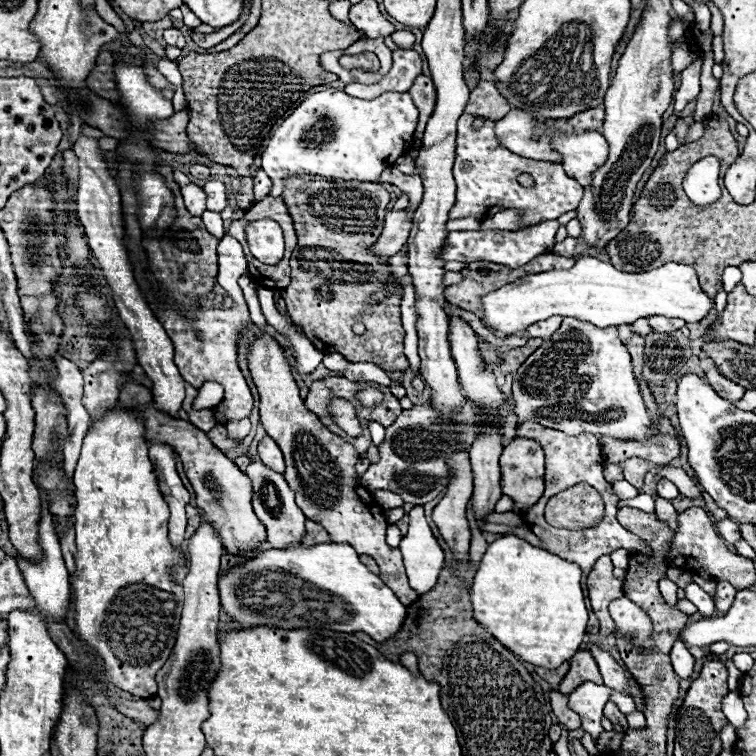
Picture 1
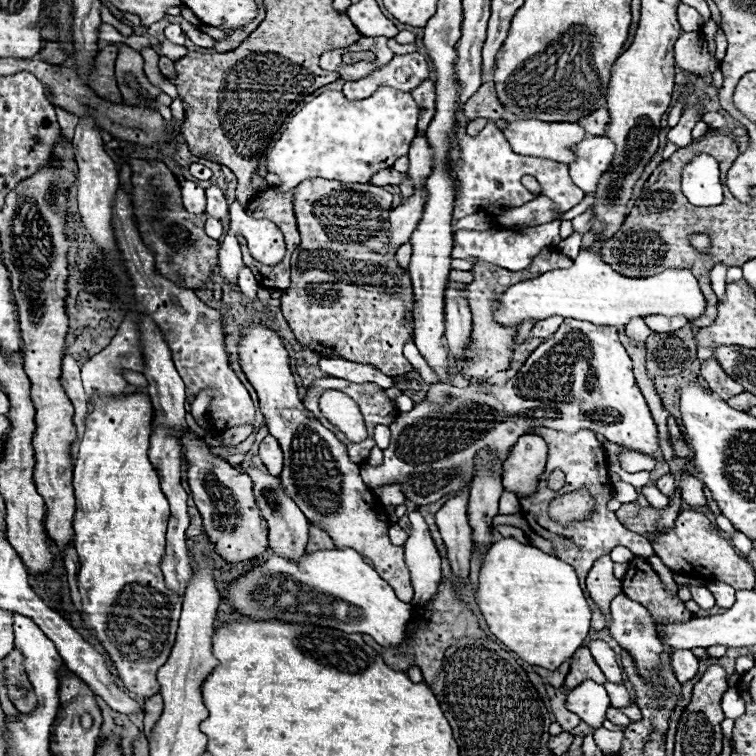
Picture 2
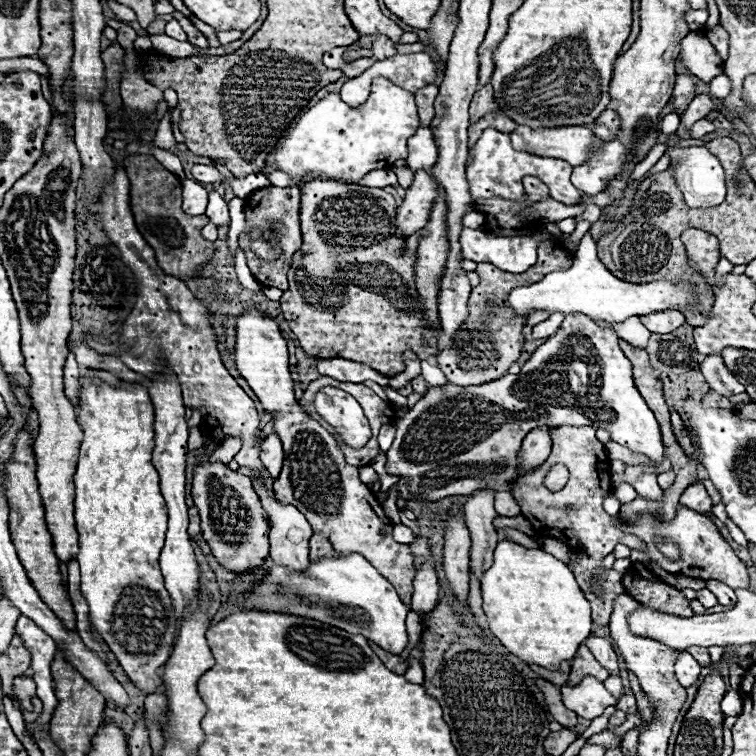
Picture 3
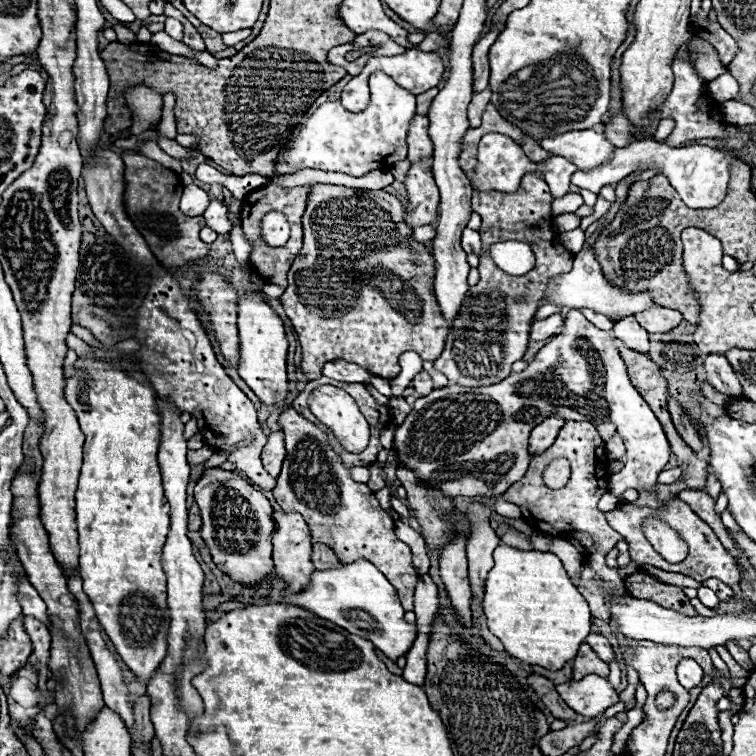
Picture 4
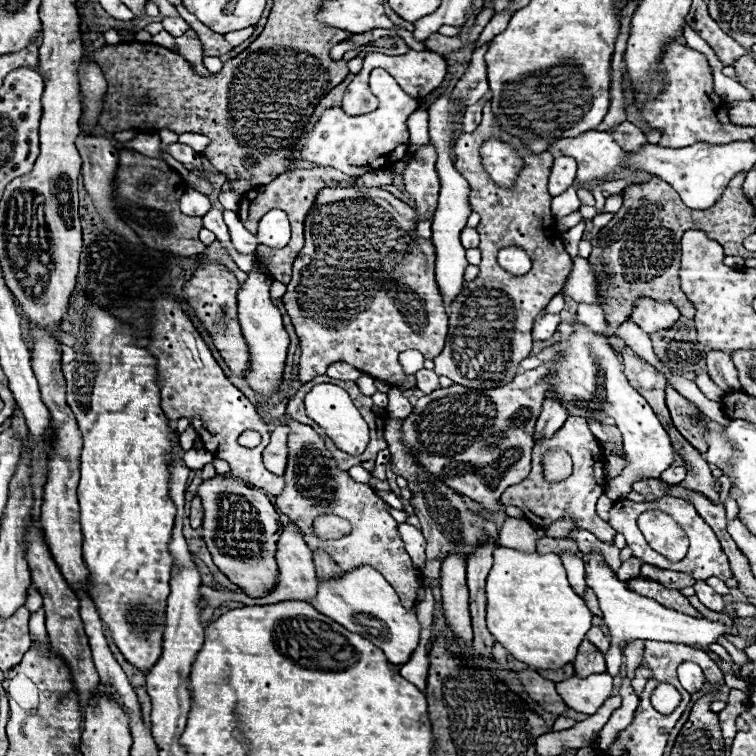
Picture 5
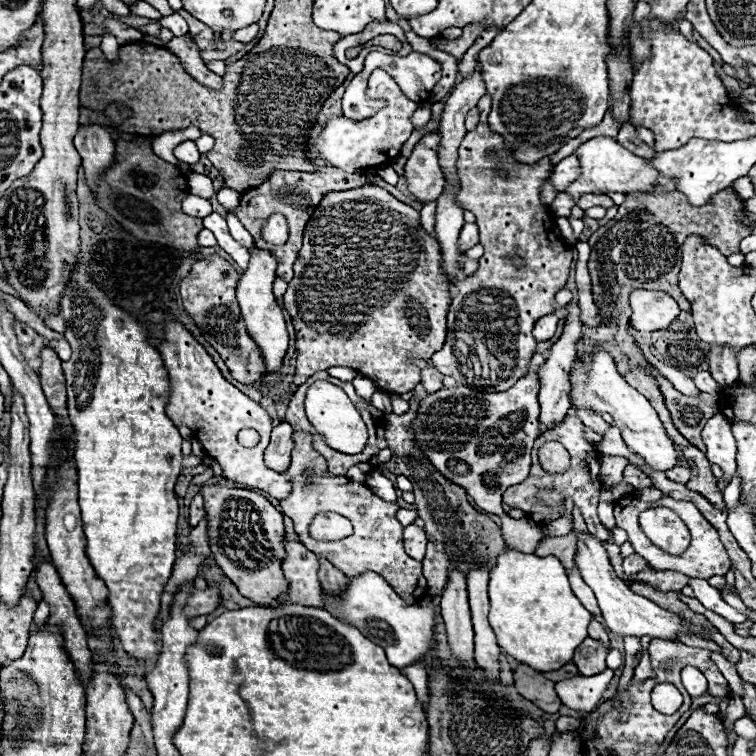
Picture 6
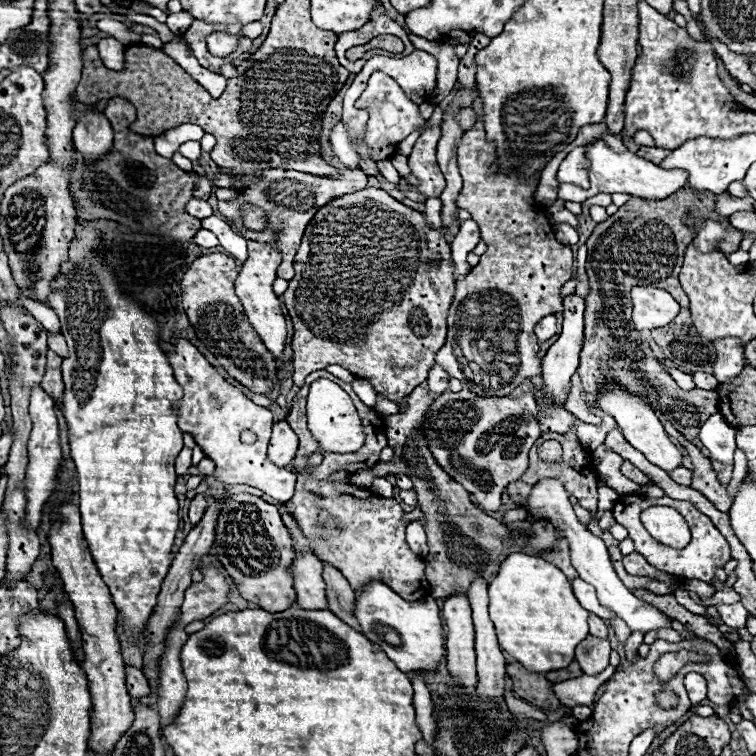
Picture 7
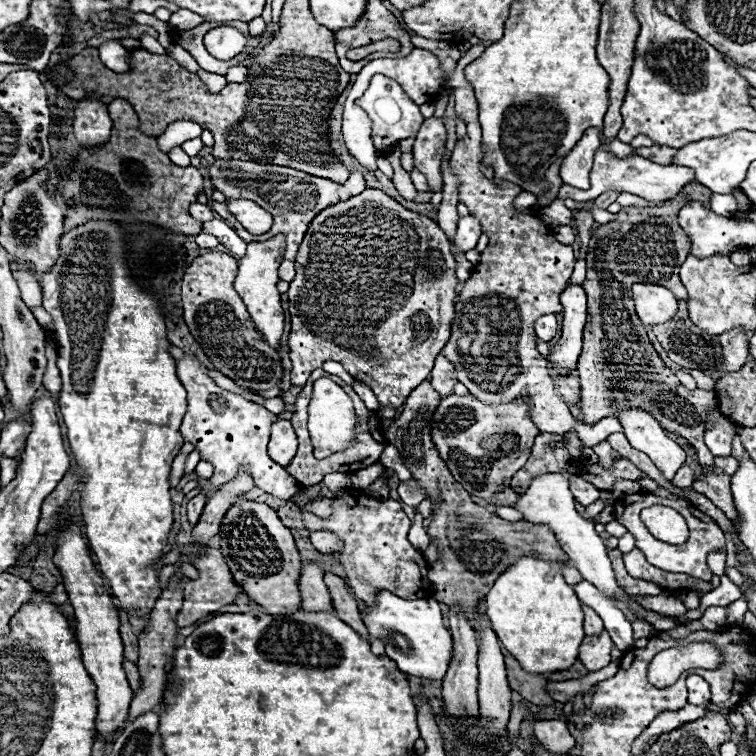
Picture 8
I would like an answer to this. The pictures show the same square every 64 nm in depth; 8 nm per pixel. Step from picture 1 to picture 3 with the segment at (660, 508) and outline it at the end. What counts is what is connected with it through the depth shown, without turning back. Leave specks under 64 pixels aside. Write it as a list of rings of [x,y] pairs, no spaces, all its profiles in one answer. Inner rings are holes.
[[[580,314],[566,316],[560,330],[550,336],[546,344],[538,346],[518,374],[506,374],[496,382],[486,382],[480,386],[432,386],[428,394],[422,396],[406,412],[406,416],[396,422],[396,438],[392,448],[386,452],[386,472],[392,476],[406,476],[410,490],[420,500],[428,502],[448,496],[470,496],[480,488],[494,488],[500,492],[506,490],[510,480],[514,480],[520,472],[518,452],[524,436],[542,424],[588,424],[594,428],[608,428],[612,432],[612,440],[626,446],[632,454],[644,454],[650,460],[650,466],[626,466],[622,476],[612,476],[612,484],[630,484],[640,496],[648,500],[662,500],[662,488],[656,484],[656,468],[666,458],[660,426],[634,386],[632,366],[618,346],[616,332],[612,328],[600,328],[588,316]],[[488,402],[498,404],[500,408],[488,408]]]

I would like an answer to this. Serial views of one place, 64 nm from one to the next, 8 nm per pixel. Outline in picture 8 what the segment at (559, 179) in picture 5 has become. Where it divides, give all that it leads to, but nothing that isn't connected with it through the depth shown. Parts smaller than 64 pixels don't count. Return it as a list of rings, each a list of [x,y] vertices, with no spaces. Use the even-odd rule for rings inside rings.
[[[588,128],[582,140],[574,146],[574,150],[564,158],[560,166],[560,176],[564,184],[570,184],[580,190],[588,190],[588,172],[592,168],[592,156],[600,146],[600,128]]]

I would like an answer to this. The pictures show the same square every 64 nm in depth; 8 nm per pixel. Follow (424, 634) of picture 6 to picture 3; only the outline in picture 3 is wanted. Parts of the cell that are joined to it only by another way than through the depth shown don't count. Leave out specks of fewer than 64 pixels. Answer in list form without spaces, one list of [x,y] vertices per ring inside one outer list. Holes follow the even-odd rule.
[[[336,556],[336,558],[322,558],[318,562],[312,562],[308,570],[304,570],[300,576],[288,572],[288,568],[274,564],[266,578],[250,592],[246,594],[244,608],[260,608],[260,610],[272,610],[272,612],[290,612],[314,620],[322,620],[326,624],[338,626],[352,634],[362,634],[368,640],[376,642],[386,652],[398,656],[408,644],[408,632],[404,626],[404,618],[410,612],[398,598],[394,586],[372,568],[372,564],[360,556]],[[338,606],[348,608],[362,608],[366,610],[364,624],[348,622],[334,614]]]

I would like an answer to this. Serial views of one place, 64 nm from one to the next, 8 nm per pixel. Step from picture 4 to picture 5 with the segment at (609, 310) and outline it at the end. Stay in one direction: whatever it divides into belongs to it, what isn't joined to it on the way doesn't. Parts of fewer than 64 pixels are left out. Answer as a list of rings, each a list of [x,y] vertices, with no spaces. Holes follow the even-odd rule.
[[[574,258],[574,272],[566,280],[566,286],[562,294],[566,298],[572,298],[576,302],[588,302],[588,304],[598,304],[598,294],[596,294],[596,278],[592,264],[584,258]]]

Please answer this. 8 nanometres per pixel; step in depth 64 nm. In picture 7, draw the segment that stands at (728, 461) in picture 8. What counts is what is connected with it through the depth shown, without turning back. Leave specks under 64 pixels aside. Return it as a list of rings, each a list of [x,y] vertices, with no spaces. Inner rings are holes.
[[[714,460],[711,461],[711,464],[720,482],[724,485],[727,485],[732,478],[733,466],[722,464]]]

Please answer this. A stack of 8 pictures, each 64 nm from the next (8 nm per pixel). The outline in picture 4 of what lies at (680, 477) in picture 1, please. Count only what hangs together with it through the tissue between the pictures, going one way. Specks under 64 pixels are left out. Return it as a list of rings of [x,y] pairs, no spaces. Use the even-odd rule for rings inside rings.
[[[682,490],[678,496],[680,496],[680,500],[688,502],[690,508],[692,508],[704,522],[710,524],[710,528],[716,532],[716,536],[720,538],[720,542],[724,544],[724,548],[728,548],[728,552],[740,562],[740,552],[738,552],[738,548],[736,548],[734,540],[728,536],[728,530],[726,530],[726,526],[722,524],[720,516],[718,516],[718,512],[716,512],[716,508],[714,508],[714,506],[716,506],[716,500],[710,498],[710,496],[708,496],[706,492],[702,492],[702,490]]]

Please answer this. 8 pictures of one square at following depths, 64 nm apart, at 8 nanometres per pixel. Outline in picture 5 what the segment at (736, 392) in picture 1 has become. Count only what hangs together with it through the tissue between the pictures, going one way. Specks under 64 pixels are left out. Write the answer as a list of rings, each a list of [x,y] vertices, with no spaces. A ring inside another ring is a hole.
[[[708,352],[708,356],[706,356],[706,368],[708,368],[710,378],[724,392],[740,390],[738,372],[736,372],[736,368],[732,364],[732,356],[728,352]]]

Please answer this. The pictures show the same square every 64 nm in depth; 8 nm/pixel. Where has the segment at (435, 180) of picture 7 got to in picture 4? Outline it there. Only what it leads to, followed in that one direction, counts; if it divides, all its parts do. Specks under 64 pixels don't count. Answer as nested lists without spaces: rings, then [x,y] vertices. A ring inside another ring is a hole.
[[[432,158],[414,162],[406,174],[406,220],[412,228],[432,224],[438,218],[438,186],[432,174]]]

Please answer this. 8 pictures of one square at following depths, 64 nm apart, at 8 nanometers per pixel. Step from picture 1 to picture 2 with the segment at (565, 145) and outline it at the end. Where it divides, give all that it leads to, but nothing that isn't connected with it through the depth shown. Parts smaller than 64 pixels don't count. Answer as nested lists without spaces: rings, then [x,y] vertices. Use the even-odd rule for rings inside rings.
[[[590,136],[584,138],[576,146],[576,162],[570,164],[570,176],[574,184],[584,190],[586,194],[596,192],[596,184],[612,166],[612,154],[616,152],[616,144],[608,140],[606,136]]]

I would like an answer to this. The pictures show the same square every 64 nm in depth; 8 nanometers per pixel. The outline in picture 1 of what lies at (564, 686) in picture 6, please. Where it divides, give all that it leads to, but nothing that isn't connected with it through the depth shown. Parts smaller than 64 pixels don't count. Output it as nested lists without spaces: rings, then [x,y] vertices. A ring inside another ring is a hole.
[[[584,682],[580,684],[574,692],[568,694],[568,706],[580,714],[582,718],[582,728],[596,740],[598,734],[602,732],[600,720],[602,720],[602,710],[610,698],[610,688],[604,684],[594,684],[594,682]]]

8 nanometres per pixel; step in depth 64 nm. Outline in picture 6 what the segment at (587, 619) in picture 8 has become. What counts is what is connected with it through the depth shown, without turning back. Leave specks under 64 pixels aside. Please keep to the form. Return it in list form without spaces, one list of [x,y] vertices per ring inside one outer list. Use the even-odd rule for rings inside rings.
[[[592,618],[592,622],[590,622],[588,636],[590,636],[590,638],[596,638],[596,640],[600,640],[600,642],[604,642],[604,644],[608,646],[608,630],[604,628],[602,622],[598,622],[598,620],[594,620],[594,618]]]

